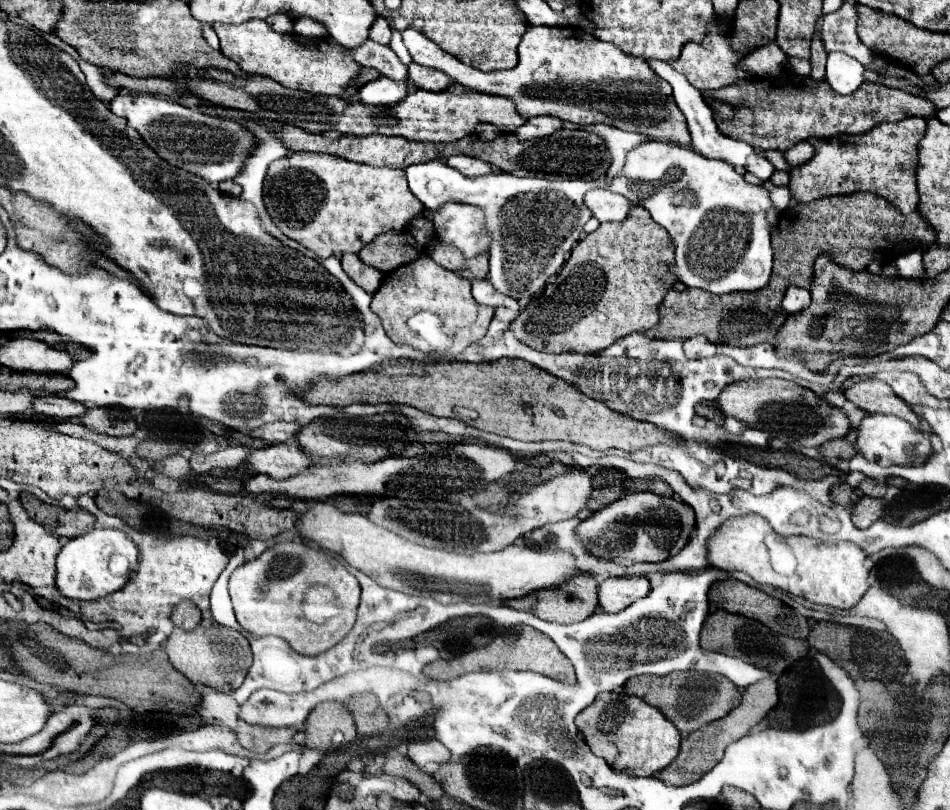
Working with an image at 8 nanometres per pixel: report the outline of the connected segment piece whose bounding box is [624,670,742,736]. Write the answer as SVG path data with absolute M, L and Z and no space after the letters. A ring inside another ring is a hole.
M698 670L672 672L668 676L636 676L636 678L630 678L624 688L626 688L626 694L634 694L644 702L662 710L664 716L672 720L672 724L682 732L682 736L714 720L724 718L742 700L742 694L738 692L734 682L730 682L720 674L706 674Z

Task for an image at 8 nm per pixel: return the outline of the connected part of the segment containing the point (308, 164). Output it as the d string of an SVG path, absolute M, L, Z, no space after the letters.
M294 152L290 158L270 164L268 176L264 180L264 204L274 224L288 238L312 250L318 258L358 252L378 234L384 234L388 230L404 230L410 224L410 220L422 216L424 212L424 206L408 188L404 170L358 164L344 160L340 156L316 154L316 152Z

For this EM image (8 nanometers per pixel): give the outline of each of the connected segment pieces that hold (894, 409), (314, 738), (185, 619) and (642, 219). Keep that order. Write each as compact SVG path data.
M876 378L856 382L848 390L844 390L844 396L858 408L866 410L868 414L876 414L876 412L892 414L892 416L904 418L914 428L920 428L920 422L918 422L918 416L914 414L914 410L902 398L898 398L888 384L884 384Z
M320 702L306 720L304 744L308 748L326 748L332 744L330 740L336 730L342 730L346 742L352 742L356 736L354 716L342 702Z
M182 600L182 602L172 610L172 620L174 620L174 624L180 626L180 628L184 628L184 630L196 628L196 626L200 624L200 618L202 618L200 608L198 608L194 602L190 602L190 600Z
M632 206L626 220L602 222L598 230L590 232L574 246L570 260L564 264L544 290L544 300L536 298L524 312L510 324L510 330L522 342L542 352L580 352L592 354L608 348L622 336L632 332L644 332L660 322L660 304L664 294L674 288L678 278L670 272L674 262L674 244L664 228L660 228L642 206Z

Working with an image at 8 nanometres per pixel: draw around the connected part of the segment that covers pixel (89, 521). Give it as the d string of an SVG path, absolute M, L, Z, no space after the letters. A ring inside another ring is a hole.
M40 500L30 502L28 510L30 510L28 514L38 524L44 524L44 528L48 528L56 536L66 536L66 538L76 538L76 536L90 532L94 528L94 522L96 522L96 518L82 508L64 510L58 506L44 504Z

